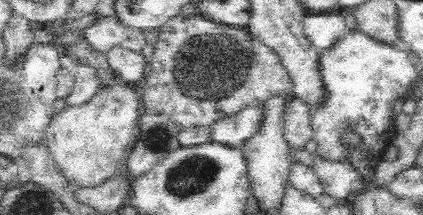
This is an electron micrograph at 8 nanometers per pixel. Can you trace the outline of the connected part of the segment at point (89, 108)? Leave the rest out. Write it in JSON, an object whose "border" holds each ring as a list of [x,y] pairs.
{"border":[[[116,78],[111,83],[100,85],[97,93],[91,99],[89,99],[89,101],[86,101],[81,105],[69,104],[66,108],[62,109],[60,113],[55,113],[43,135],[43,144],[45,146],[45,149],[49,151],[51,158],[59,167],[59,171],[61,171],[61,173],[63,173],[63,175],[67,177],[67,180],[74,186],[74,188],[81,186],[101,185],[101,183],[105,181],[106,178],[115,176],[115,170],[117,168],[123,168],[123,161],[126,159],[130,147],[136,142],[137,127],[139,122],[138,119],[140,118],[141,114],[141,98],[137,94],[137,91],[134,91],[133,89],[131,89],[131,87],[127,87],[126,82],[123,82],[119,78]]]}

